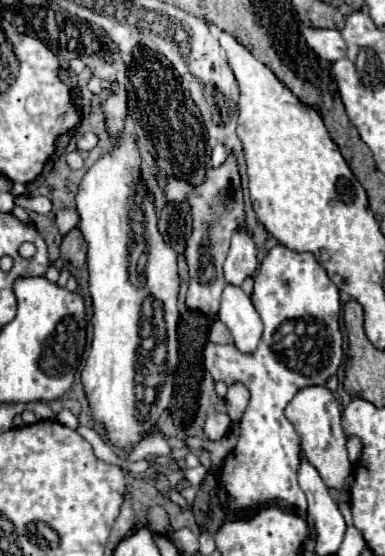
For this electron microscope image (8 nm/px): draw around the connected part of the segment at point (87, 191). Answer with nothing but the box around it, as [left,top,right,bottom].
[76,82,178,450]

